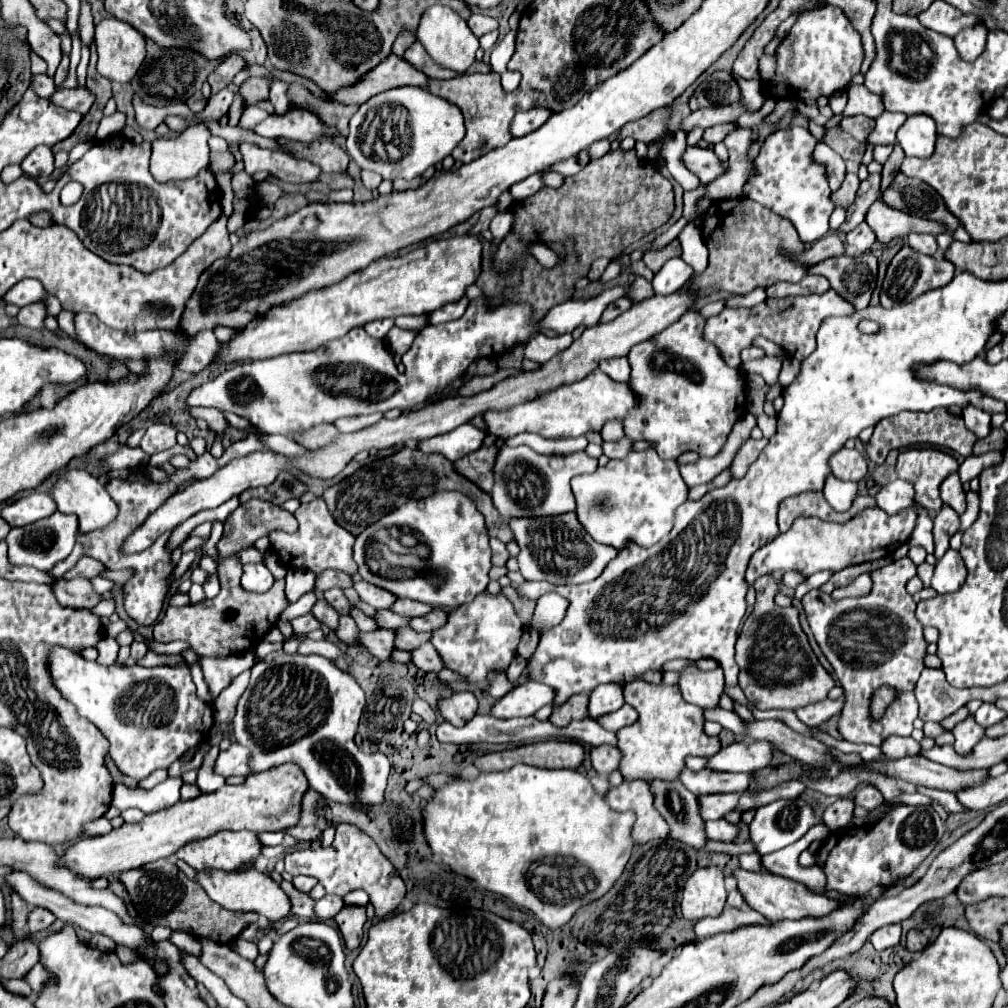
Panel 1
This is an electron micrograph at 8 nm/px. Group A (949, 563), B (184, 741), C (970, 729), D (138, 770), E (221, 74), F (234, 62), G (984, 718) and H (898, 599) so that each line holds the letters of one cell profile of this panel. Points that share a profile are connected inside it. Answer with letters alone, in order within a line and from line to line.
A
B D
C
E F
G
H

